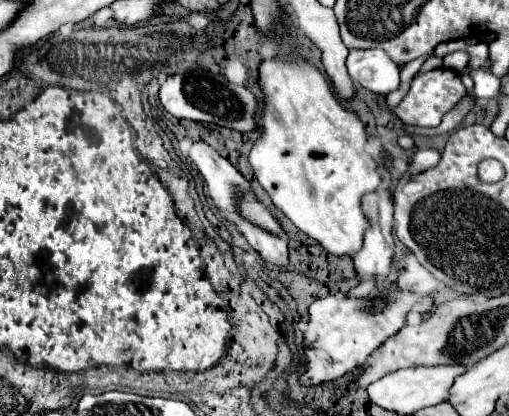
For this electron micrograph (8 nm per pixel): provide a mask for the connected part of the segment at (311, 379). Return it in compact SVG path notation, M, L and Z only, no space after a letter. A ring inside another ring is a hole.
M396 285L392 287L392 303L378 315L370 315L362 311L362 299L346 299L342 295L332 295L324 299L316 299L308 309L308 329L304 333L304 371L298 381L302 387L310 389L328 381L334 381L352 369L360 367L378 345L382 345L388 337L398 333L404 323L404 317L410 311L426 313L432 307L430 297L410 295L400 291Z

